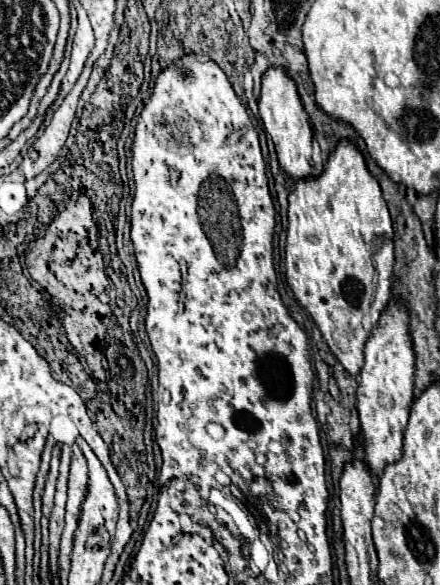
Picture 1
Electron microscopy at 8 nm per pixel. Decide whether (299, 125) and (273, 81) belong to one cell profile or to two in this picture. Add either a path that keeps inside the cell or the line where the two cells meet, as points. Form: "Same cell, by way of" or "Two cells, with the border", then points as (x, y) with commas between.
Same cell, by way of (278, 105)

